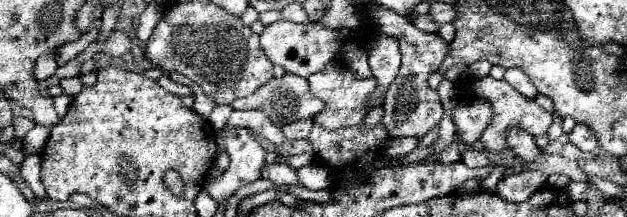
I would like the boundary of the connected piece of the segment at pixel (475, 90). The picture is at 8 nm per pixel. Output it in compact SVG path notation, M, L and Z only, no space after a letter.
M483 77L483 79L475 79L475 81L469 81L467 85L461 83L459 85L459 91L457 91L459 97L483 97L487 101L491 101L493 105L493 121L491 125L483 131L483 137L481 137L481 143L487 151L495 153L495 151L501 151L507 147L505 143L505 131L509 127L519 127L519 129L525 129L529 131L531 135L543 135L547 133L549 125L551 125L551 115L547 115L537 103L535 99L527 99L523 97L519 91L515 91L507 81L497 81L493 77Z

